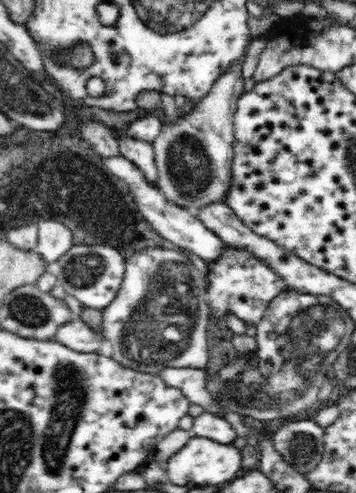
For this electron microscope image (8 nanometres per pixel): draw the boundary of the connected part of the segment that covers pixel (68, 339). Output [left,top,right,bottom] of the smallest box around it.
[53,317,104,353]

